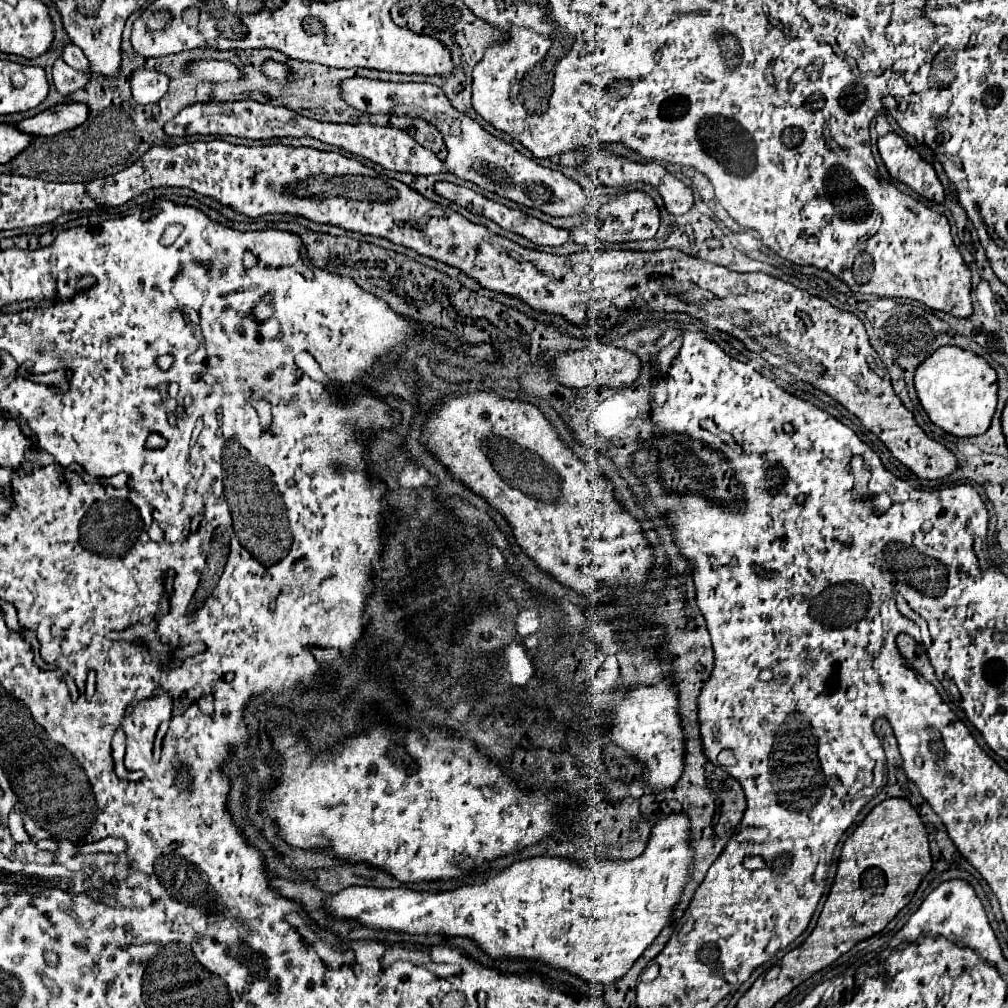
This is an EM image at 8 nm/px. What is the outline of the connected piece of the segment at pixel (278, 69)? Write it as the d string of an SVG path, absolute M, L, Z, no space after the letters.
M267 60L267 62L263 64L263 72L265 72L265 76L275 78L275 80L285 80L285 76L287 76L285 66L279 64L279 62L275 62L275 60Z

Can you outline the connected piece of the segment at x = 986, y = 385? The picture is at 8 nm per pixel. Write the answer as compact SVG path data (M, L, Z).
M941 346L917 368L915 388L931 422L945 432L979 436L989 430L997 408L997 372L985 358L957 346Z

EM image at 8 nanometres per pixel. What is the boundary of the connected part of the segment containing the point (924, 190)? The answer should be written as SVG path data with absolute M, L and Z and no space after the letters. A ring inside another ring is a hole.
M887 132L879 136L879 152L889 170L889 174L907 184L917 194L925 196L933 202L943 202L943 186L935 174L935 168L919 156L901 136L895 132Z

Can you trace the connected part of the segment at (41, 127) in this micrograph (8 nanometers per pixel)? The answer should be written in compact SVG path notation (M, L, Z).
M61 104L33 118L21 120L17 128L21 128L21 132L29 132L31 136L53 136L77 128L87 120L87 116L89 116L87 104Z

